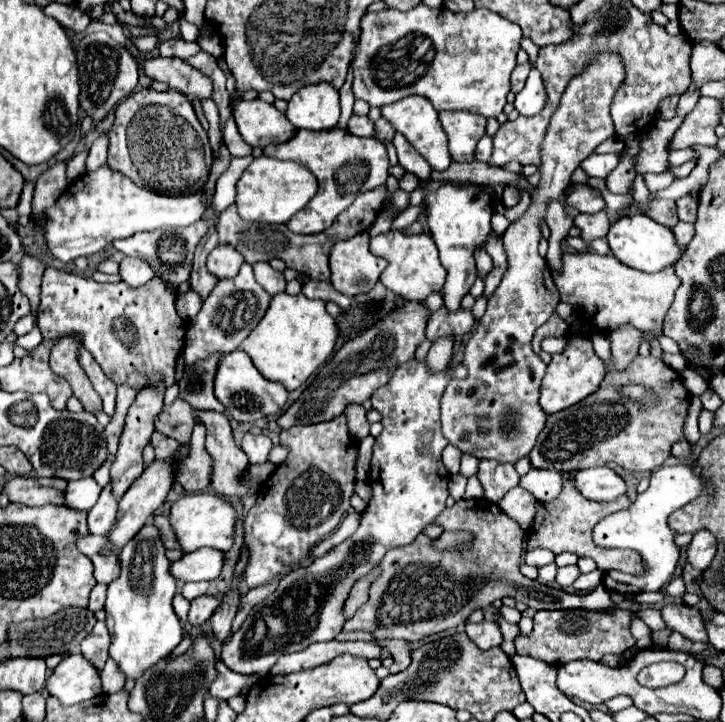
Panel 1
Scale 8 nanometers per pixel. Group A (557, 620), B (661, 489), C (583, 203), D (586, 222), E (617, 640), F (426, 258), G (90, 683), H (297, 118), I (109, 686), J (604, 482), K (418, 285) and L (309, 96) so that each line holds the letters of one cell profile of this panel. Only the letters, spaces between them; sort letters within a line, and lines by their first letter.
A E
B
C
D
F K
G
H L
I
J

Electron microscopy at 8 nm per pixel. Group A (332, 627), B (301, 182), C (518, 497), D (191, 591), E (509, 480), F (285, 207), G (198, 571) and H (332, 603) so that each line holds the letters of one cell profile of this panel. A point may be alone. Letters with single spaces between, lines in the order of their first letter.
A H
B F
C
D
E
G

